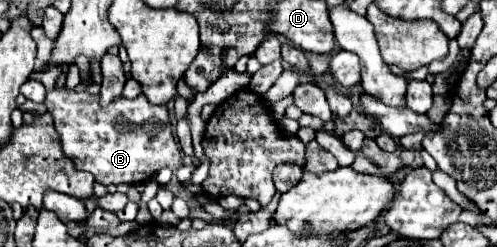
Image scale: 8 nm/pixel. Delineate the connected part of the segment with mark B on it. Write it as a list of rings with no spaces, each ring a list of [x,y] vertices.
[[[64,86],[50,90],[44,104],[54,116],[54,126],[60,134],[64,154],[78,170],[90,172],[96,182],[104,186],[146,182],[160,168],[168,166],[176,172],[180,166],[182,154],[172,134],[168,108],[150,104],[142,94],[134,100],[114,98],[114,102],[102,108],[98,96]]]

